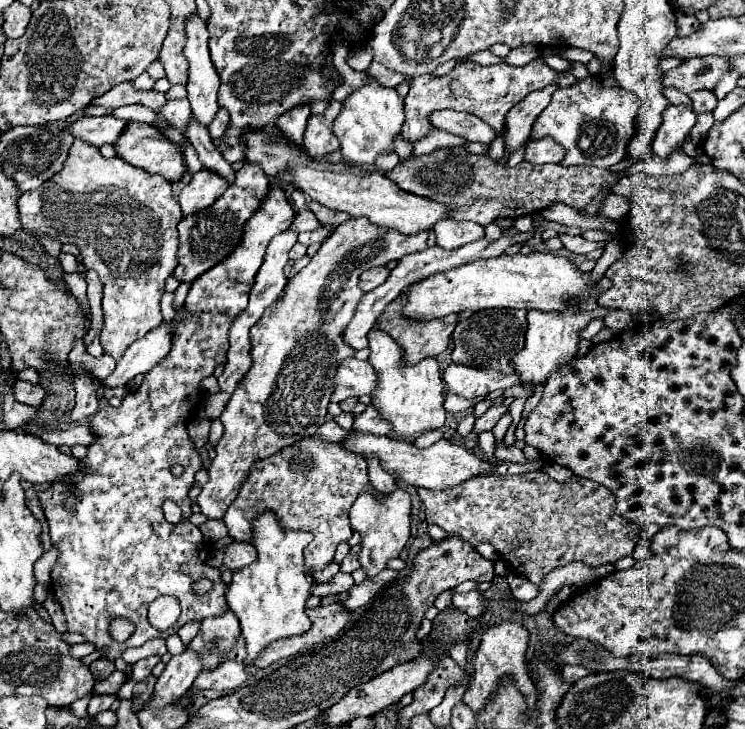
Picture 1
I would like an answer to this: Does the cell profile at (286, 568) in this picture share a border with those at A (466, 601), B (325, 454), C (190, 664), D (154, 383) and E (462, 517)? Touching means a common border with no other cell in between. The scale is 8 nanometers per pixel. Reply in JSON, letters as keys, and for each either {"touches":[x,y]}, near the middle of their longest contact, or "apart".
{"A":"apart","B":{"touches":[285,528]},"C":"apart","D":{"touches":[226,599]},"E":"apart"}

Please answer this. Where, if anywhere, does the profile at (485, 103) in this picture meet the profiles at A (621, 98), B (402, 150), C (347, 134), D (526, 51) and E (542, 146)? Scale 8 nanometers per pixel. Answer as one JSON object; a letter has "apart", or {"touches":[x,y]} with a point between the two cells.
{"A":{"touches":[569,86]},"B":{"touches":[406,139]},"C":{"touches":[404,115]},"D":{"touches":[524,65]},"E":"apart"}

